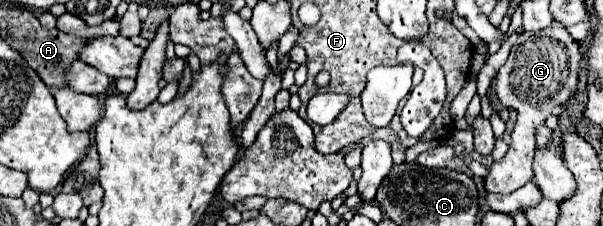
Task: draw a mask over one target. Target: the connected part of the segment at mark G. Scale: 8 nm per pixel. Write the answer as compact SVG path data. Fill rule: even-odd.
M554 20L548 28L542 28L540 32L522 32L512 44L510 56L494 80L496 96L506 108L514 108L518 112L518 120L512 132L512 144L506 158L490 166L490 174L486 176L488 192L510 194L534 176L532 160L536 150L538 128L546 124L546 118L554 108L566 104L566 100L576 94L582 60L584 54L580 50L580 44L558 20Z

